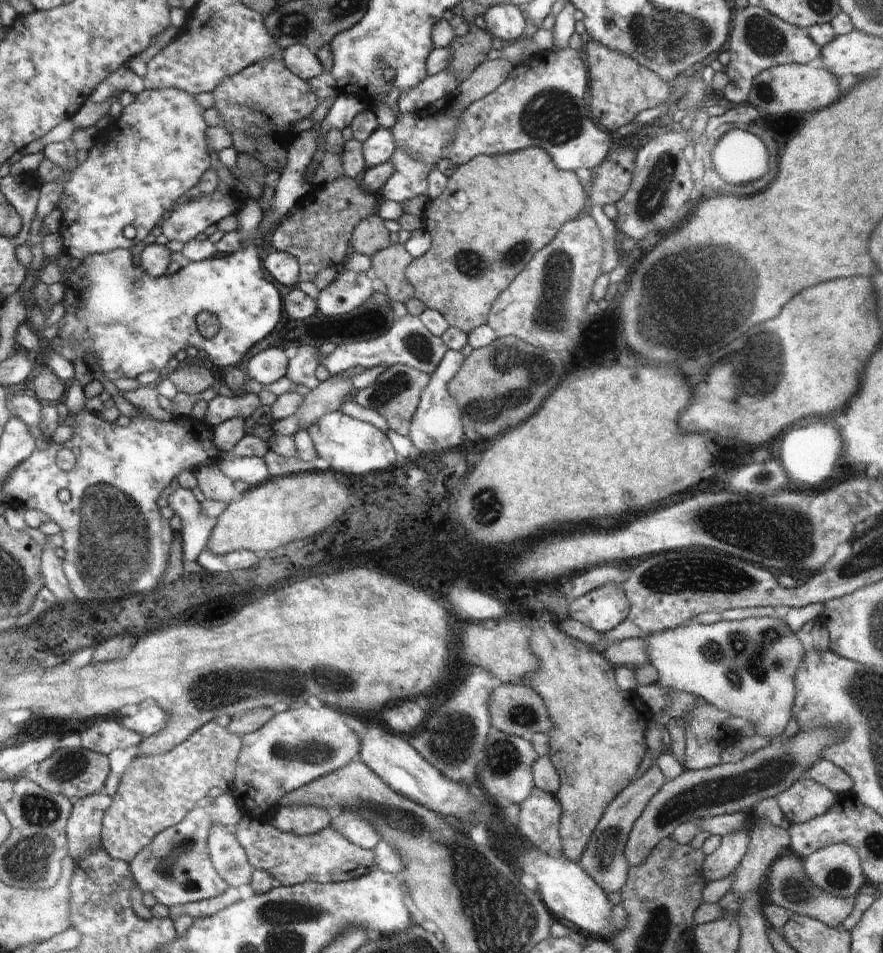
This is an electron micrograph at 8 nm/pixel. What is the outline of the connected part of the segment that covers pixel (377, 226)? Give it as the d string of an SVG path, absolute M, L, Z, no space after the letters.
M377 213L363 218L352 231L351 251L372 256L377 250L386 248L391 243L389 231L384 227L384 220Z

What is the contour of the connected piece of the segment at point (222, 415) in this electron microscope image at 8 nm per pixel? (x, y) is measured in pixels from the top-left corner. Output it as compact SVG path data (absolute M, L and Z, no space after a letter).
M248 392L239 397L216 395L207 402L207 413L203 420L213 428L216 428L221 422L234 418L234 416L242 416L248 422L258 403L259 398L254 392Z

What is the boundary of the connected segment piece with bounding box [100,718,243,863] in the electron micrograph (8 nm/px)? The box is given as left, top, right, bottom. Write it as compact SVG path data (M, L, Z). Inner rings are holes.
M213 718L186 738L182 744L164 754L135 756L121 776L111 807L104 813L100 835L101 847L112 858L129 863L143 848L152 844L156 836L168 827L180 823L188 816L188 810L198 806L190 804L190 800L198 802L214 786L228 792L228 788L234 783L235 766L242 746L243 737L240 734L230 732L227 726L221 726Z

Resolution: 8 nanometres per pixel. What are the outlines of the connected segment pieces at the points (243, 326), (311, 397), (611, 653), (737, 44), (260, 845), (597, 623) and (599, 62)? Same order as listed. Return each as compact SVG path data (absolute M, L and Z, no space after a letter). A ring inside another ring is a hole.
M251 241L248 247L239 250L238 252L223 256L217 255L203 261L190 261L175 274L162 275L161 277L153 277L144 270L142 265L135 265L132 261L133 255L130 253L130 249L117 248L108 252L85 256L80 260L81 263L79 266L69 269L70 272L63 272L64 277L62 278L61 284L63 284L64 289L62 300L65 302L65 314L59 320L60 330L55 345L60 345L62 351L61 355L64 356L64 358L67 358L72 364L76 358L82 360L92 374L93 372L87 363L87 356L94 356L94 360L96 360L96 364L98 364L98 372L100 372L106 380L112 382L118 380L118 378L136 378L136 376L140 376L140 374L148 370L161 372L162 370L165 370L164 366L166 366L170 358L175 357L180 350L186 350L188 346L194 346L194 348L198 348L198 350L204 350L207 354L207 358L212 361L212 364L216 364L218 368L228 369L228 366L236 366L236 364L244 358L244 354L246 354L254 344L258 344L262 338L266 338L266 336L274 330L274 326L278 324L280 314L282 314L282 300L280 300L278 288L264 276L264 270L262 270L262 266L260 266L260 258L258 258L258 254L256 254L254 247L256 247L256 241ZM202 311L212 313L218 317L219 331L218 334L215 334L212 338L204 337L199 332L198 314Z
M354 366L329 377L326 381L319 383L315 389L312 389L307 394L304 403L296 411L297 414L302 415L299 429L307 430L324 413L336 411L344 401L350 400L358 391L350 379L363 371L365 369L362 366Z
M634 637L610 643L603 650L604 658L613 665L626 665L636 668L651 665L641 638Z
M749 4L741 9L733 6L727 38L730 61L724 72L728 75L729 83L722 93L731 104L748 103L753 80L763 70L786 63L808 64L820 56L819 46L806 30L784 22L762 6Z
M242 816L235 824L235 835L253 868L269 872L285 887L308 881L337 883L354 880L377 868L373 849L355 845L332 825L309 835L293 835L281 831L268 821Z
M607 582L567 604L568 614L584 626L605 633L616 628L626 616L630 603L620 583Z
M590 40L584 44L584 56L588 56L588 74L590 74L588 88L592 94L590 106L600 108L592 116L597 120L598 126L604 126L610 132L616 133L620 126L632 122L634 116L642 110L662 104L670 94L666 82L662 82L656 74L640 66L627 54Z

